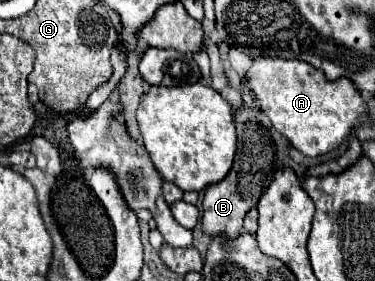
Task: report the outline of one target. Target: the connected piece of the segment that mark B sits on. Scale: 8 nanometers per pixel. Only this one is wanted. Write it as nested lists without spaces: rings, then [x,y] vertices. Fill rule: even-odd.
[[[241,104],[241,108],[235,112],[237,154],[235,154],[233,168],[221,182],[211,184],[211,186],[205,188],[201,224],[203,224],[203,230],[209,236],[217,236],[217,234],[223,234],[227,238],[239,236],[247,210],[257,206],[259,196],[267,190],[267,186],[271,184],[273,174],[277,170],[275,144],[271,140],[269,128],[261,126],[261,122],[257,120],[257,114],[259,112],[249,104]]]

